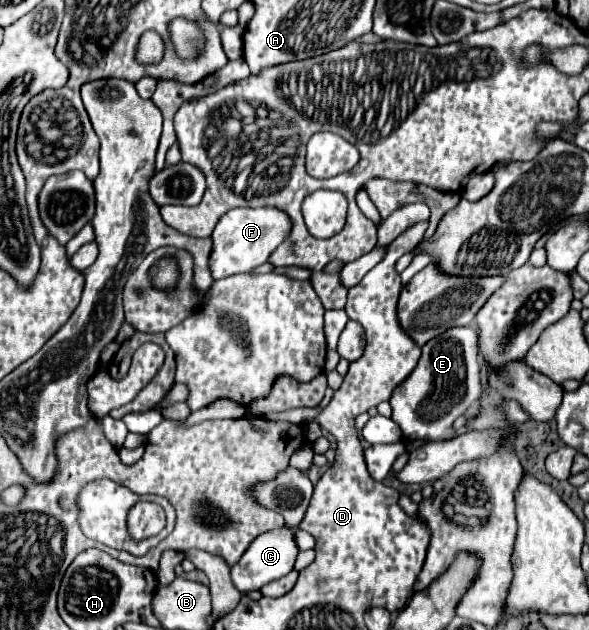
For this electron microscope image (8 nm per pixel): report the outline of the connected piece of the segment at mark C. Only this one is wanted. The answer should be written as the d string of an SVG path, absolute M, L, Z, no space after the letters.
M283 526L283 528L277 528L277 530L269 530L267 534L261 534L259 538L255 538L251 542L251 546L245 550L245 554L241 556L241 560L231 568L233 584L237 586L239 592L259 590L261 586L273 582L275 578L289 574L293 570L297 554L299 554L299 548L297 548L297 542L295 542L295 530L293 528Z

